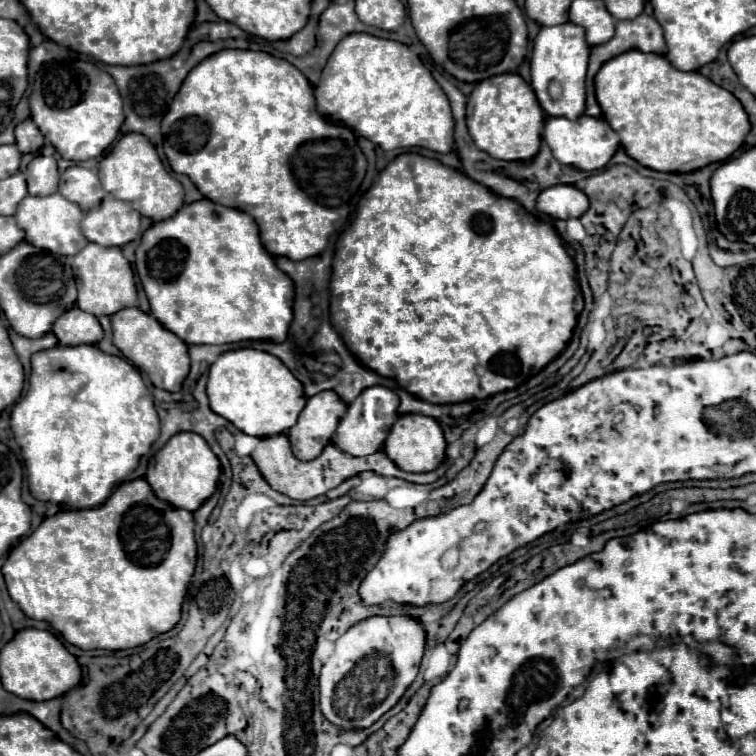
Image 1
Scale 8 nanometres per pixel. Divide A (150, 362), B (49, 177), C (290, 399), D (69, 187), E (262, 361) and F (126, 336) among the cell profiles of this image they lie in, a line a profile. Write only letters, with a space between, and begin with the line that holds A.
A F
B
C E
D

